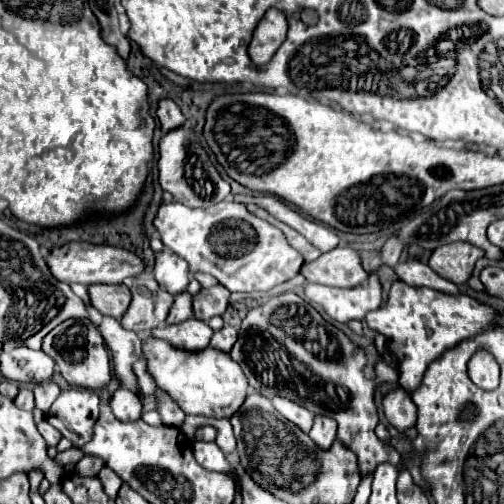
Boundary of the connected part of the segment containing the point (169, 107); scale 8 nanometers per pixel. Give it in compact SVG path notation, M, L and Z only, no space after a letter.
M163 99L159 101L159 109L157 109L157 117L161 123L161 131L173 131L173 127L183 127L185 125L185 117L181 113L181 109L171 101L171 99Z

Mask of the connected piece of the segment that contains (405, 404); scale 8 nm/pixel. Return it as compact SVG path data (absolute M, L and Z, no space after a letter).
M401 387L389 391L382 400L383 410L387 421L399 429L399 431L405 431L407 427L413 427L415 425L415 403L411 401L409 393Z

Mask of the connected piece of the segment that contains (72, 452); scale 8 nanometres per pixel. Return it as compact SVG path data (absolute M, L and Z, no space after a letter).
M69 449L67 453L57 453L53 459L61 465L76 464L81 459L81 453L77 449Z

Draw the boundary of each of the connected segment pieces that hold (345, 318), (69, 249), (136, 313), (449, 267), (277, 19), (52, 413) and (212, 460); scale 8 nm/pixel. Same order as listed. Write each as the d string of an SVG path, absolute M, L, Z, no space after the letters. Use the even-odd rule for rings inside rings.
M371 273L369 279L361 283L361 287L337 289L307 281L303 285L303 291L309 301L321 305L325 313L339 323L349 323L353 319L363 321L367 311L379 309L383 301L383 287L375 273Z
M67 243L51 251L47 265L51 273L57 277L57 281L65 283L81 283L81 285L93 285L93 283L113 283L119 285L127 277L137 277L145 271L145 263L139 255L123 249L123 247L111 247L111 245L93 245L93 243Z
M137 277L129 289L133 299L121 317L121 325L129 331L151 331L163 325L173 297L165 293L155 279Z
M449 243L437 247L429 257L429 267L443 279L465 283L475 267L475 261L485 257L485 251L471 243Z
M269 9L253 33L253 39L249 45L251 61L255 65L267 63L285 41L285 35L287 35L285 15L281 11Z
M71 387L61 391L57 401L51 405L47 421L59 429L65 439L79 447L93 437L93 425L100 413L99 403L100 399L95 392Z
M199 441L195 447L195 459L211 471L221 471L221 473L233 473L233 467L229 463L229 459L221 453L221 449L215 443L205 443Z

